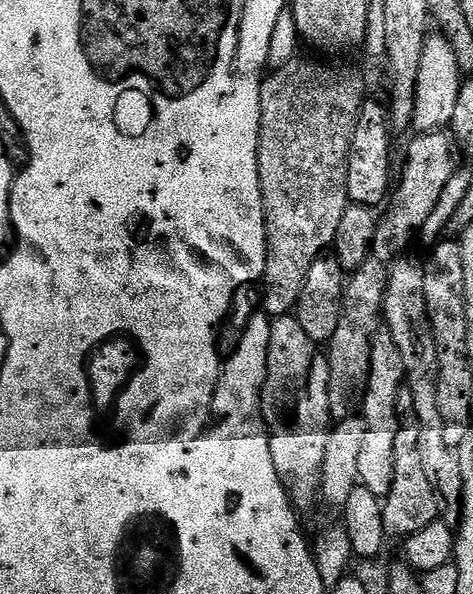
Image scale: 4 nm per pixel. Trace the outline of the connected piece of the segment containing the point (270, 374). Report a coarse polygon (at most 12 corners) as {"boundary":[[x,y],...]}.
{"boundary":[[271,321],[260,414],[284,489],[318,504],[328,357]]}

